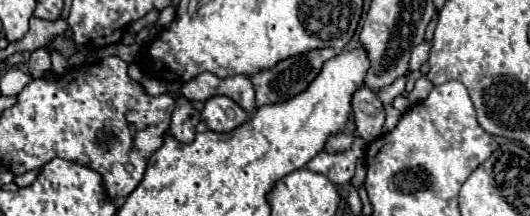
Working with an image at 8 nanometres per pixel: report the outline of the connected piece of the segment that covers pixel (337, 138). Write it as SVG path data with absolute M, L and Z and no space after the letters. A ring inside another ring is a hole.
M346 133L332 135L332 137L326 141L324 151L326 151L326 153L340 153L340 151L346 151L346 149L350 149L352 141L354 141L354 135L346 135Z

